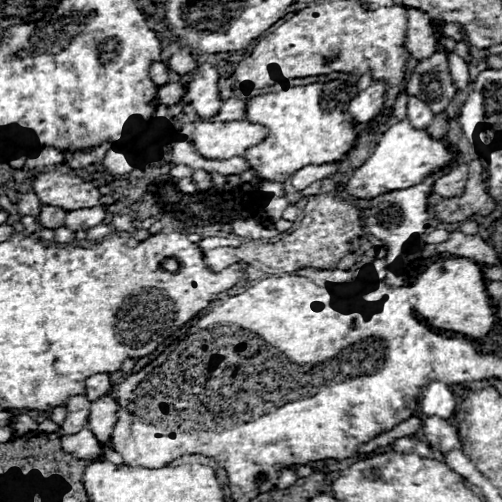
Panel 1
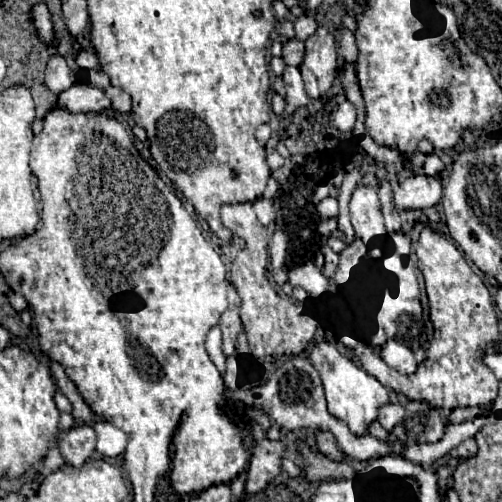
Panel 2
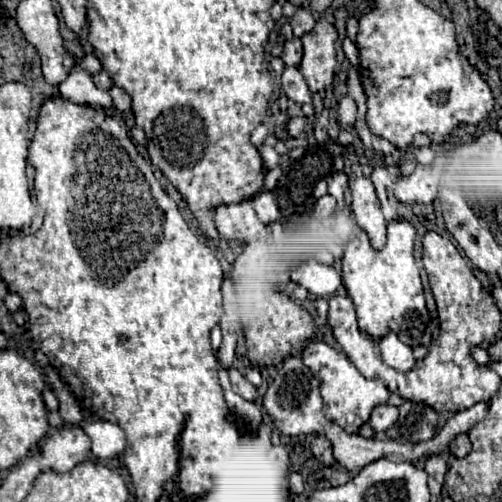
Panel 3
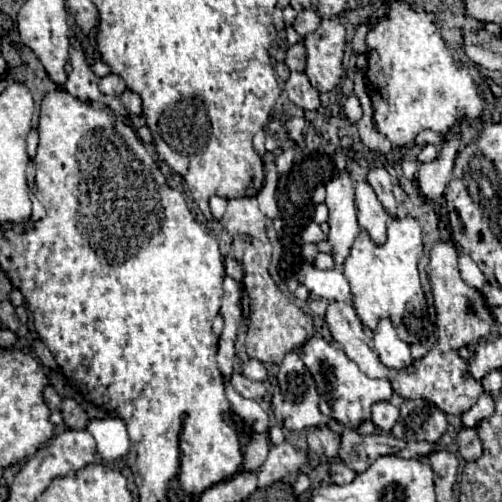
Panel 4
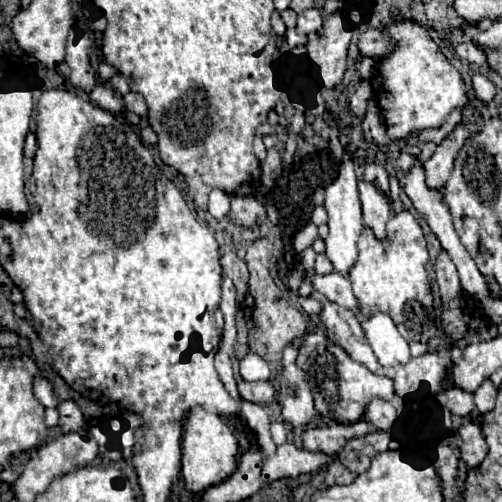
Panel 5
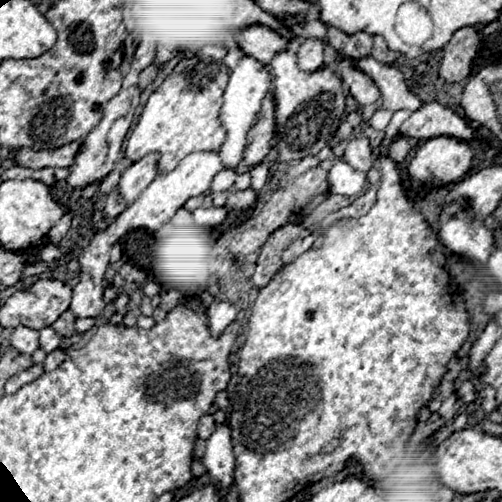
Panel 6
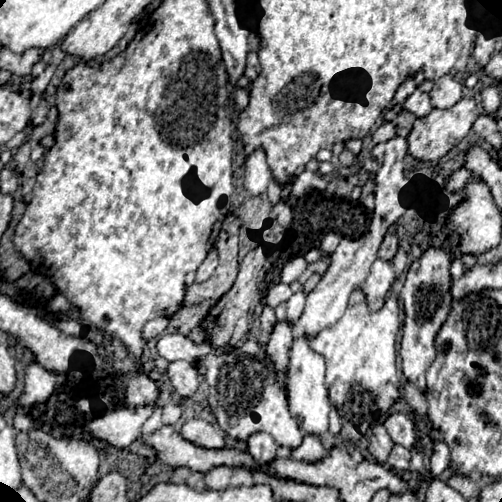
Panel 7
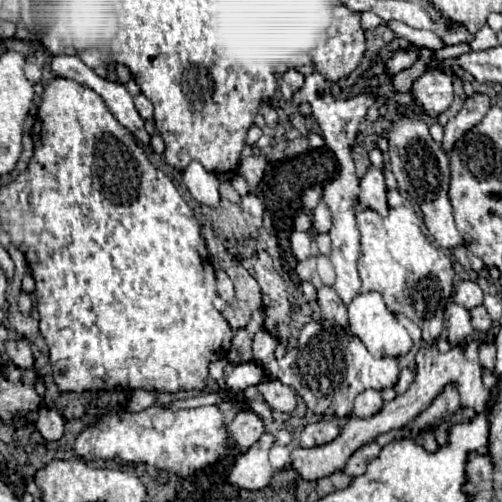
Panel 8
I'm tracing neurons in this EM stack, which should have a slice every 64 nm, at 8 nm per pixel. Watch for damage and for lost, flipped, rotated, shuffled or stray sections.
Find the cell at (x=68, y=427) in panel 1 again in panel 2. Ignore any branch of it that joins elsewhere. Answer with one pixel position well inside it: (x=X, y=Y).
(x=98, y=79)

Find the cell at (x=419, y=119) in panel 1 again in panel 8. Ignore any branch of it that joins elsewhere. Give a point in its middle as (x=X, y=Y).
(x=368, y=403)

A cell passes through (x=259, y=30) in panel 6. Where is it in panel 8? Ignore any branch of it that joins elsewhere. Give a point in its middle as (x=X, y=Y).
(x=405, y=379)

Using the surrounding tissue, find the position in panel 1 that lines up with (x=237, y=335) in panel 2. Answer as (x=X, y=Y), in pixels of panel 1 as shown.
(x=336, y=268)

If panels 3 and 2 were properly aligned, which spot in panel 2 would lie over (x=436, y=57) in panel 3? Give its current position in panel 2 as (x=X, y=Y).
(x=435, y=54)

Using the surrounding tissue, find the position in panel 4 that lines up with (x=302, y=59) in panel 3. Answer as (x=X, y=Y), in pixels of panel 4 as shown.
(x=305, y=62)

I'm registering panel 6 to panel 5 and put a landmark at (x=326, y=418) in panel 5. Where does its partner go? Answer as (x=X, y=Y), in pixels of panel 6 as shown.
(x=344, y=93)

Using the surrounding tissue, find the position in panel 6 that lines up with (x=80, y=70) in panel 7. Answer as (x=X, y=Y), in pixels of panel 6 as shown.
(x=368, y=479)

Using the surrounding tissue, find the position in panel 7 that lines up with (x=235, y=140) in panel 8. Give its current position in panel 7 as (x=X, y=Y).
(x=306, y=151)

